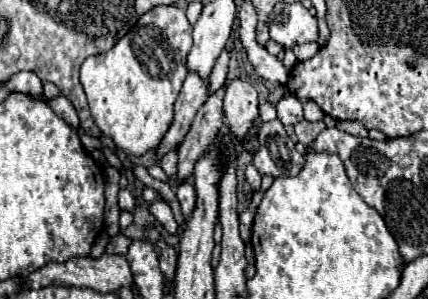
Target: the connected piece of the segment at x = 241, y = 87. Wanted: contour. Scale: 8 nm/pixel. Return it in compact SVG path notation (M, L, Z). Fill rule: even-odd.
M240 78L226 82L224 94L224 116L236 136L246 136L250 124L258 118L258 92L256 88Z

